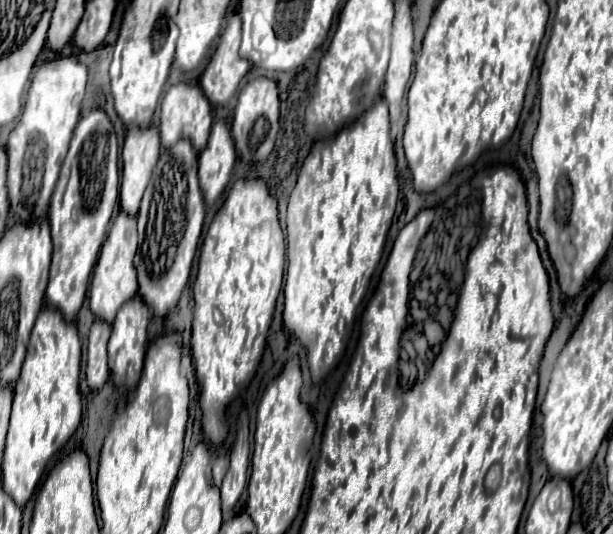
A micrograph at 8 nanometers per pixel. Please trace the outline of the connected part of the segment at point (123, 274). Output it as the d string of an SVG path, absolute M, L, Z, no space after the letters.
M120 211L110 225L108 239L102 245L102 251L100 251L100 257L98 257L94 275L92 275L92 283L90 283L90 309L96 317L100 317L102 321L108 321L110 325L116 319L120 305L124 305L124 301L128 301L128 297L136 297L138 283L136 283L136 269L132 265L136 247L138 247L136 219L126 215L124 211Z

